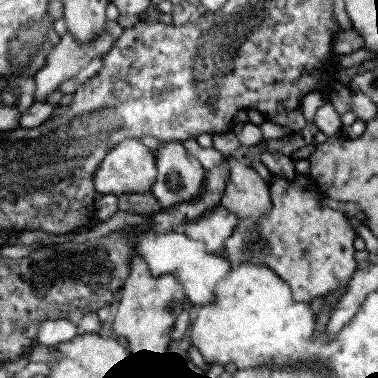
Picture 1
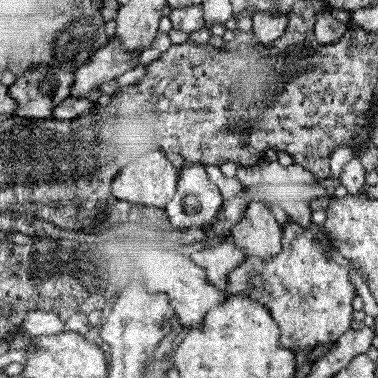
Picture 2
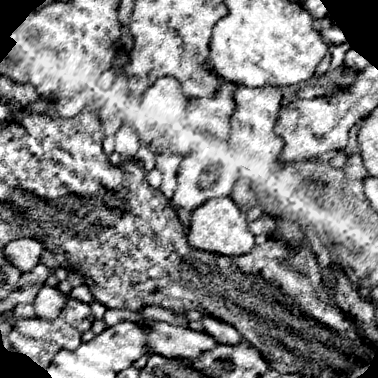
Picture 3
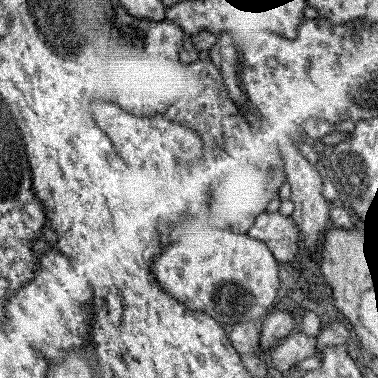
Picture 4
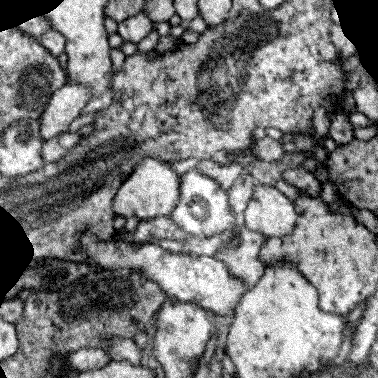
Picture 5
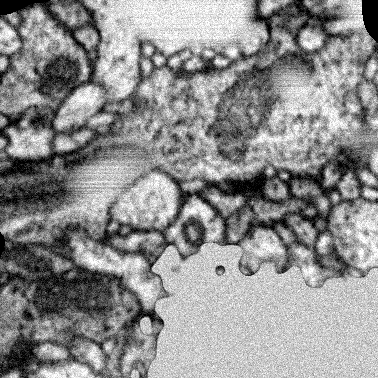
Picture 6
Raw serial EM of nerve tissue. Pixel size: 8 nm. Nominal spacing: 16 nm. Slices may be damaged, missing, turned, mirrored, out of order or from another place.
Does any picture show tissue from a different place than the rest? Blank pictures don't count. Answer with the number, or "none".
4

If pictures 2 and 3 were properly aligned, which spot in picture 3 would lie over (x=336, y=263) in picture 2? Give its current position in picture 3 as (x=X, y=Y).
(x=129, y=29)

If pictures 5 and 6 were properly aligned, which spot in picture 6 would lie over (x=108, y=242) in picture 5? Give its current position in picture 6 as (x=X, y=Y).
(x=98, y=244)

